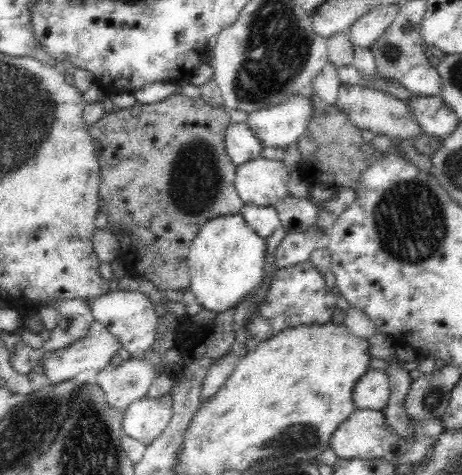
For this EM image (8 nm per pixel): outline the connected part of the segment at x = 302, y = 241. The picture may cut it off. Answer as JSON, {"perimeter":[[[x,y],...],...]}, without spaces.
{"perimeter":[[[316,229],[306,230],[305,233],[289,231],[280,246],[274,252],[274,265],[277,269],[291,267],[295,264],[306,262],[316,250],[328,247],[329,236],[319,234]]]}

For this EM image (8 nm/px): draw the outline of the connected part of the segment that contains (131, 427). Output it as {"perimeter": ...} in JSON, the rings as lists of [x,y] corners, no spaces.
{"perimeter":[[[171,391],[153,398],[145,396],[127,406],[123,413],[123,434],[148,445],[160,436],[173,415]]]}

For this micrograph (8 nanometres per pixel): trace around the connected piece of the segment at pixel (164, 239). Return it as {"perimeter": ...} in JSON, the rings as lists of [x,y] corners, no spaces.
{"perimeter":[[[181,92],[171,94],[162,102],[143,105],[136,104],[128,108],[122,108],[117,113],[104,114],[100,120],[87,126],[88,135],[90,135],[90,139],[94,143],[96,158],[99,164],[99,211],[108,217],[106,228],[110,230],[111,234],[115,235],[120,246],[116,261],[124,264],[126,273],[140,276],[142,279],[146,278],[163,295],[171,290],[184,291],[191,285],[186,260],[200,226],[210,219],[240,213],[244,206],[234,187],[237,166],[232,164],[224,148],[224,134],[229,120],[229,114],[224,109],[224,106],[214,109],[201,96],[193,99],[184,96]]]}

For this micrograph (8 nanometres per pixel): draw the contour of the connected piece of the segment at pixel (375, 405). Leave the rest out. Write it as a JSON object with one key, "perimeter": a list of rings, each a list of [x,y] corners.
{"perimeter":[[[367,370],[356,380],[352,388],[354,408],[380,411],[388,401],[390,385],[382,370]]]}

